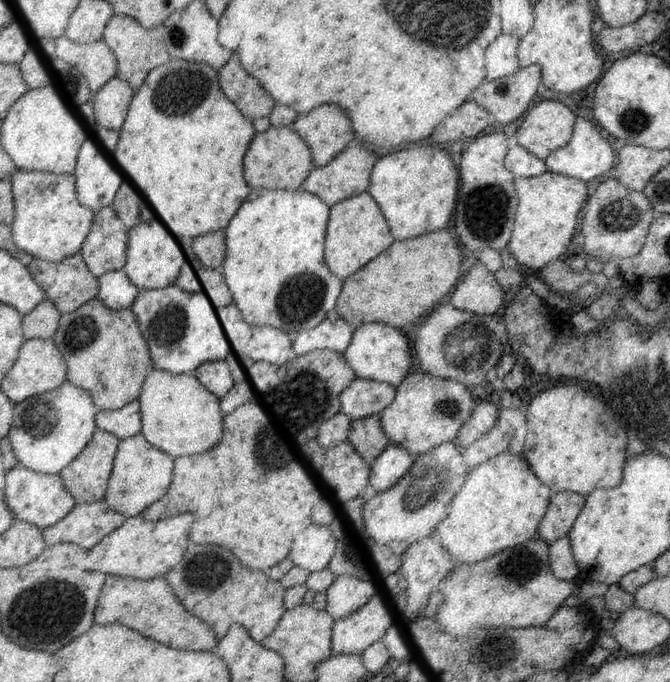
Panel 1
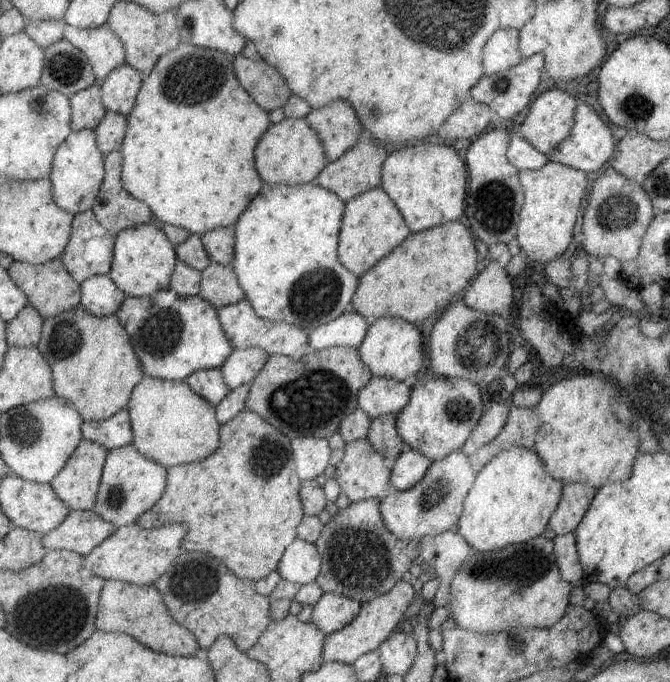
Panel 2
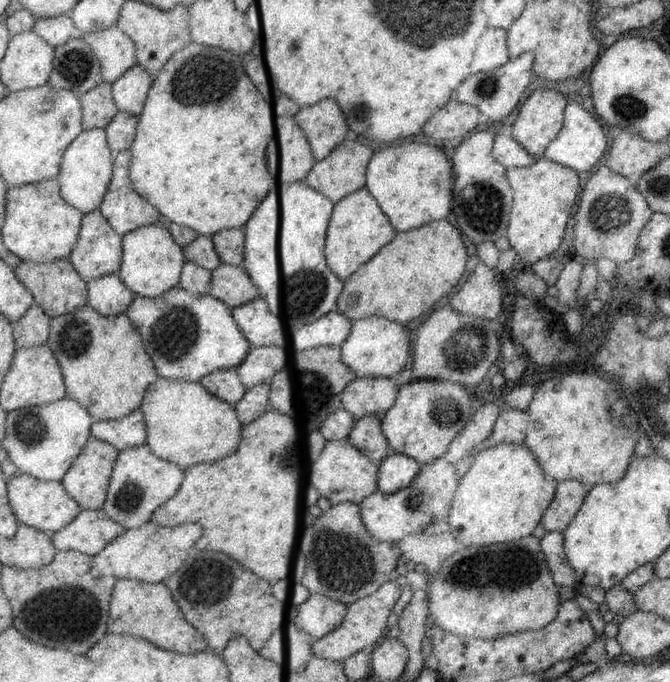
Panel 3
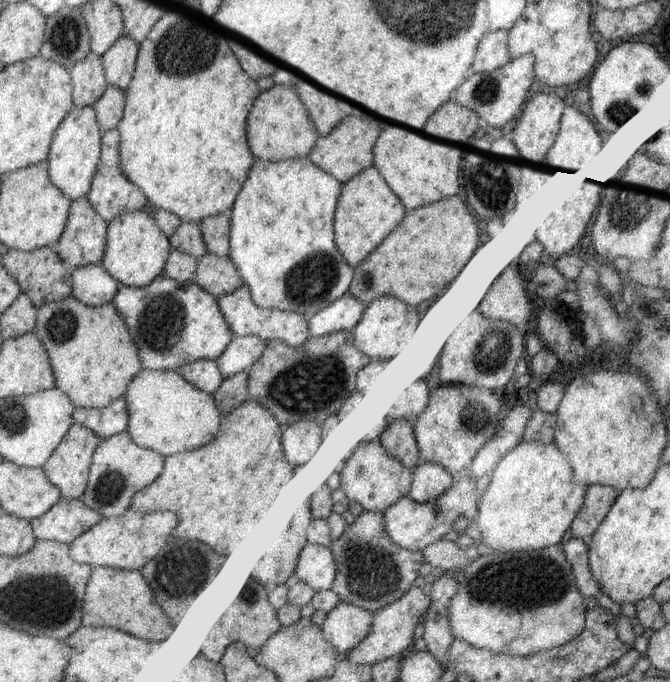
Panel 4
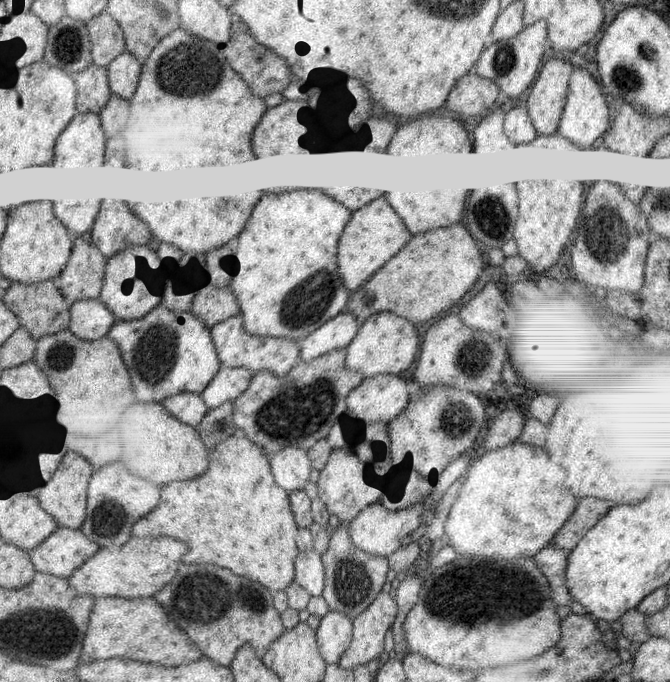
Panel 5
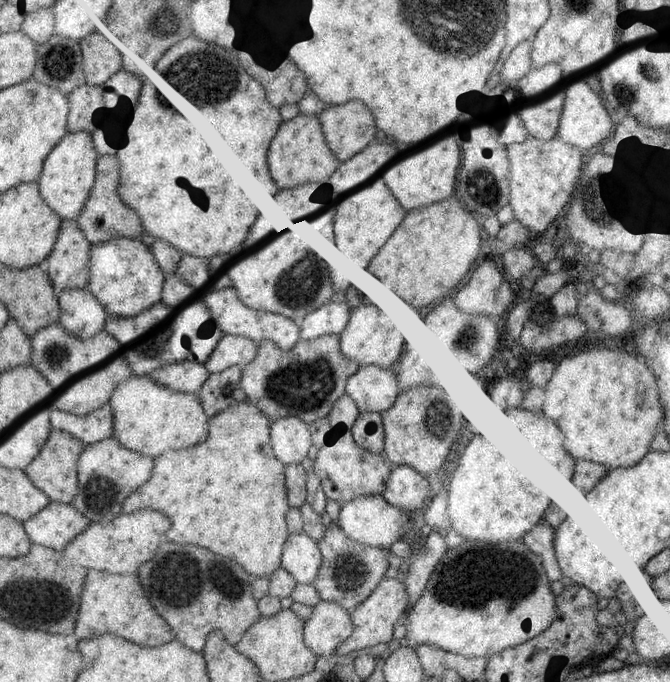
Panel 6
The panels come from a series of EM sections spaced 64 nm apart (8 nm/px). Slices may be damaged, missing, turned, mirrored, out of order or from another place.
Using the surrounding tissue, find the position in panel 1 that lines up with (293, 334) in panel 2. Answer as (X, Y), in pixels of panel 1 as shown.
(279, 338)

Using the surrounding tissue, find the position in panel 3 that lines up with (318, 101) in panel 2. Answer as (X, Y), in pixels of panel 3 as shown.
(306, 101)

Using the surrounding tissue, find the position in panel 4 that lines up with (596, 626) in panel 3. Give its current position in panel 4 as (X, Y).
(624, 640)

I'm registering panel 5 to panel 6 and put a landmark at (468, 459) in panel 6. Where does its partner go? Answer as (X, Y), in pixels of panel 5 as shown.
(482, 466)

